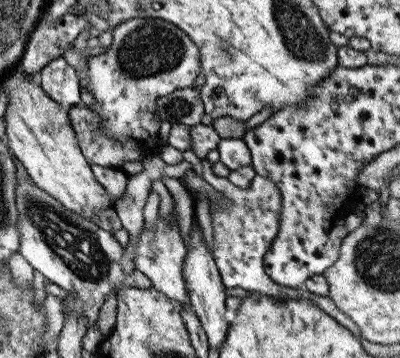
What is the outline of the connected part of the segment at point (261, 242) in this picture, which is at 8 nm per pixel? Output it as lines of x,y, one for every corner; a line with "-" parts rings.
208,159
202,160
203,170
201,175
203,179
216,191
220,191
224,197
230,199
232,203
227,209
217,208
212,211
210,215
211,227
213,228
213,254
212,257
215,260
216,266
220,271
220,276
222,277
223,285
228,287
241,287
241,289
246,289
249,292
259,292
266,296
273,296
278,298
299,298
305,297
314,304
316,304
323,312
326,312
329,316
332,316
339,324
343,325
347,330
350,330
354,336
360,336
360,329
357,324
348,316
341,311
333,300
328,296
320,296
311,293
308,289
285,287
285,285
279,285
275,283
263,269
265,260
265,253
267,249
271,249
270,245
274,242
275,236
278,234
279,227
279,216
280,207
282,206
281,192
279,188
268,178
262,175
256,175
251,182
251,185
247,189
241,189
240,187
235,187
226,176
221,176
220,174
214,173
212,170
212,163

